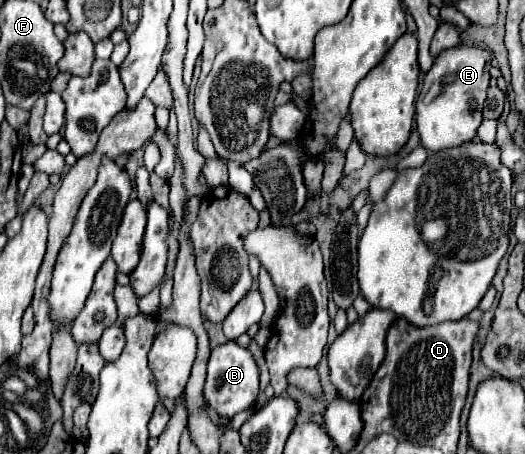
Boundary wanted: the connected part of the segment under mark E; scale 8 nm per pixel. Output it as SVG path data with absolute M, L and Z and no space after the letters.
M459 44L455 48L447 48L435 58L433 68L425 74L423 88L417 98L417 132L421 136L421 144L431 150L445 150L453 146L461 146L463 142L471 142L481 124L481 110L489 88L489 68L493 56L479 46Z

